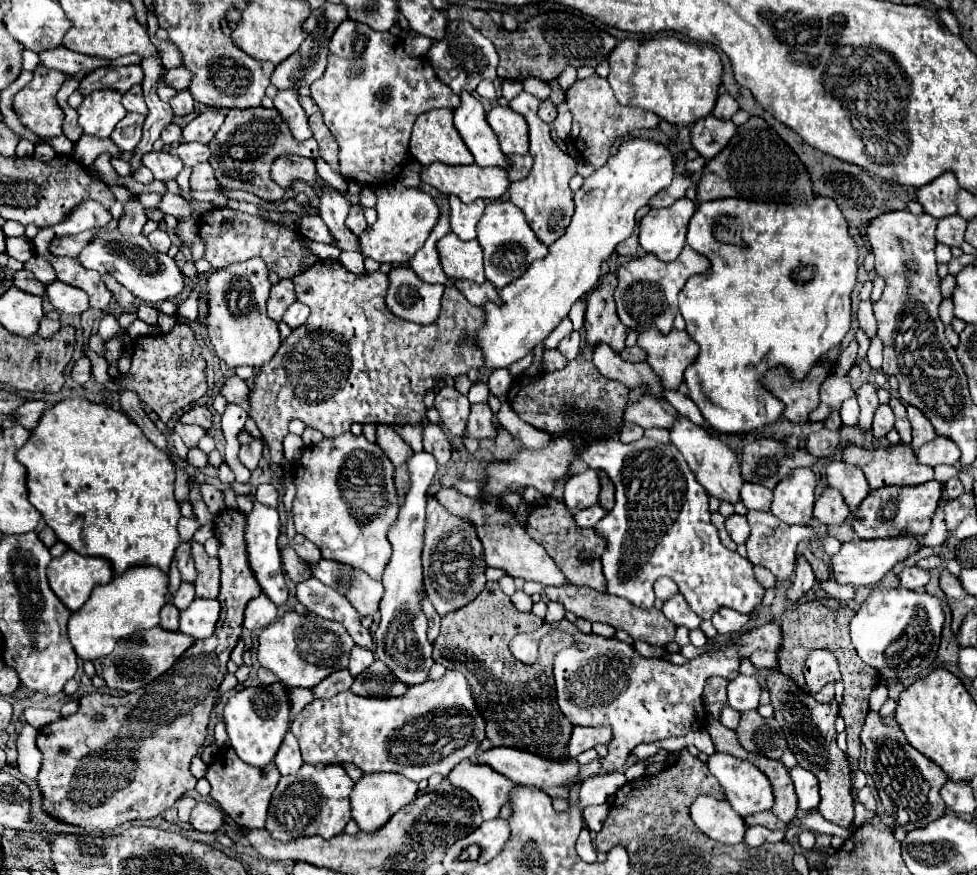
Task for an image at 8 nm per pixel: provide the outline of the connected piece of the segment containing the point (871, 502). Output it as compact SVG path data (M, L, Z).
M931 480L917 488L879 488L871 492L853 512L853 530L859 538L893 538L915 536L921 538L931 528L931 518L941 500L943 482Z

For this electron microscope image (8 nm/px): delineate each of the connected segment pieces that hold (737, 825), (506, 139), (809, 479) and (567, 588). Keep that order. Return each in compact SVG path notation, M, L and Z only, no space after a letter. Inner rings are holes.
M697 796L695 802L691 804L689 812L691 812L691 820L705 836L709 836L717 842L723 842L723 844L739 844L743 840L745 822L741 816L737 816L737 812L733 812L733 808L729 808L729 802L715 800L711 796Z
M495 106L487 114L487 124L493 128L495 136L499 138L501 150L505 154L521 154L523 156L529 152L527 124L509 106L507 108Z
M795 468L781 480L773 490L775 498L771 502L771 512L785 524L811 524L813 522L813 502L815 502L815 474L811 468Z
M565 584L565 586L549 586L545 588L547 592L547 598L549 600L555 600L559 604L565 606L565 610L573 612L575 616L581 616L581 618L587 618L591 622L603 622L603 624L609 624L613 626L615 630L625 630L633 640L643 640L643 642L649 642L653 646L665 646L669 642L673 642L673 636L675 636L675 624L669 622L661 610L643 610L643 608L637 608L635 604L619 598L619 596L611 596L611 594L605 594L605 596L599 596L599 592L593 592L591 588L585 588L585 586L571 586L571 584Z

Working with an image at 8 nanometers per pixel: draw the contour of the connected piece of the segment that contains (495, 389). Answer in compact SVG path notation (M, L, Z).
M497 370L497 372L493 372L491 376L489 376L489 392L493 394L493 396L497 396L499 398L499 402L505 402L507 400L507 392L509 392L509 388L511 388L511 382L513 382L513 378L511 378L511 374L509 374L509 370Z

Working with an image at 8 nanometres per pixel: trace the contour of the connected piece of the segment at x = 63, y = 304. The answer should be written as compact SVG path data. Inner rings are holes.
M61 282L49 284L47 286L47 296L49 296L49 302L55 306L57 312L79 316L79 314L89 310L87 294L69 286L69 284L61 284Z

